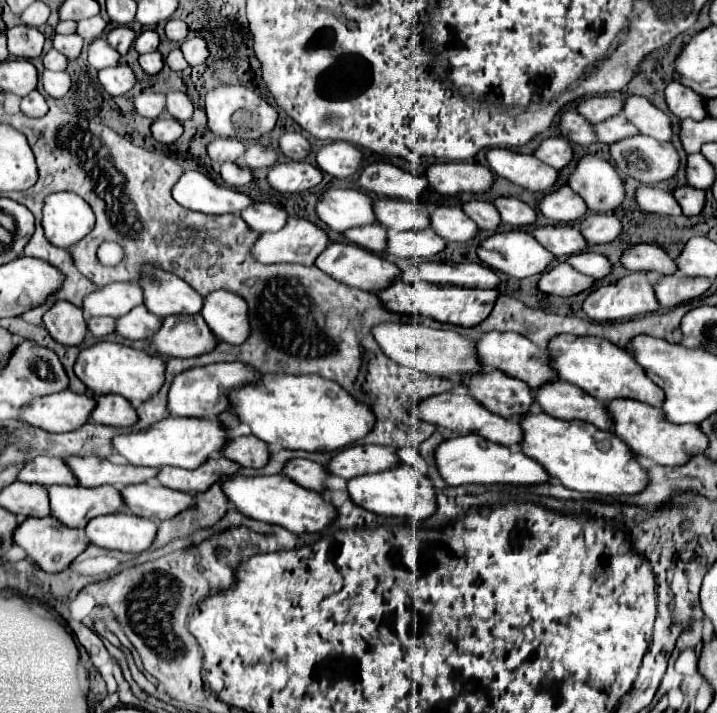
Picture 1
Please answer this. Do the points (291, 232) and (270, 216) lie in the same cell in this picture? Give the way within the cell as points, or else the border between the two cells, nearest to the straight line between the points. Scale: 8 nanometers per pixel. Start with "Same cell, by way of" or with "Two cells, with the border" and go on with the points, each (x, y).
Two cells, with the border (258, 233), (280, 230), (280, 227), (287, 223), (289, 216)

